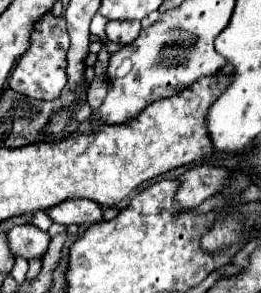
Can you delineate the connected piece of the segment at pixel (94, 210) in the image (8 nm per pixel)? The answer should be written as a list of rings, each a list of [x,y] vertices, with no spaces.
[[[72,199],[72,203],[62,203],[60,207],[52,207],[48,211],[50,219],[60,225],[92,225],[104,221],[104,211],[98,203],[90,199]]]

